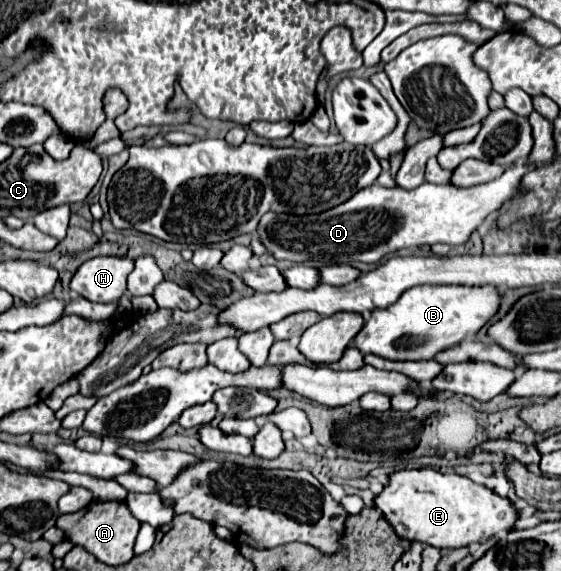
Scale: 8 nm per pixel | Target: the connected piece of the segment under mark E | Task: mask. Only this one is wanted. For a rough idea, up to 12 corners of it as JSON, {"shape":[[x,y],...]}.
{"shape":[[392,472],[374,498],[400,538],[448,550],[512,530],[466,476]]}

